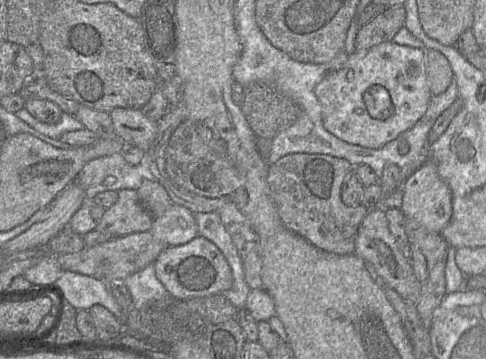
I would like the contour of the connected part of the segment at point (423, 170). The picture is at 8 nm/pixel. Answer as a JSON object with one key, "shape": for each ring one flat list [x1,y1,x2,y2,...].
{"shape":[[430,158,403,183,400,210,405,218,420,223,431,232,440,233,449,223,452,204,453,196,451,190,438,175,436,163]]}

